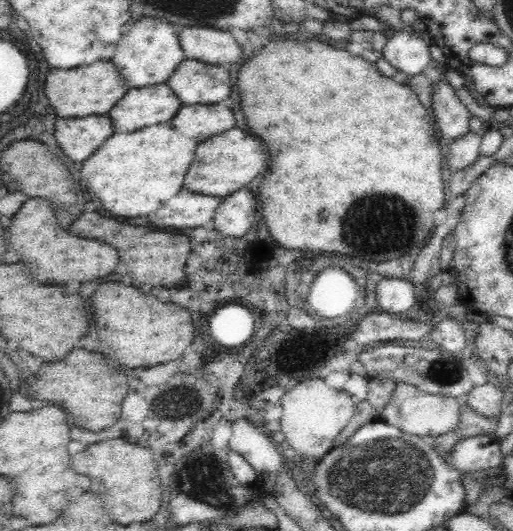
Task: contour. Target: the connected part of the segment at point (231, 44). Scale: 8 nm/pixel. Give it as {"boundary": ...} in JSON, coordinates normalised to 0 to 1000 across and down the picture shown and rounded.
{"boundary":[[[363,47],[343,53],[349,81],[365,111],[402,121],[442,122],[466,119],[472,105],[470,81],[458,77],[442,56],[411,49]]]}

